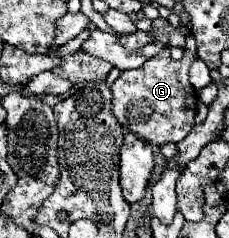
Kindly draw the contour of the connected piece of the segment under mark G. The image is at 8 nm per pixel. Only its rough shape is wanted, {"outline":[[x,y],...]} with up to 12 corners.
{"outline":[[169,46],[113,84],[113,114],[149,144],[193,128],[197,56]]}

